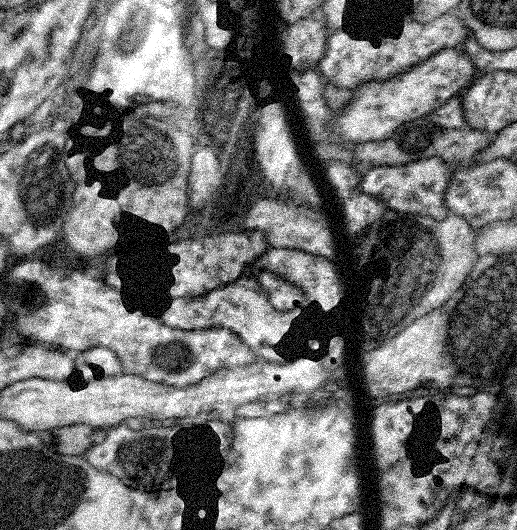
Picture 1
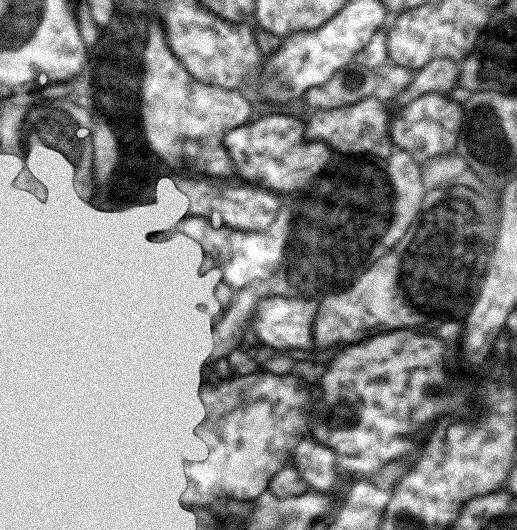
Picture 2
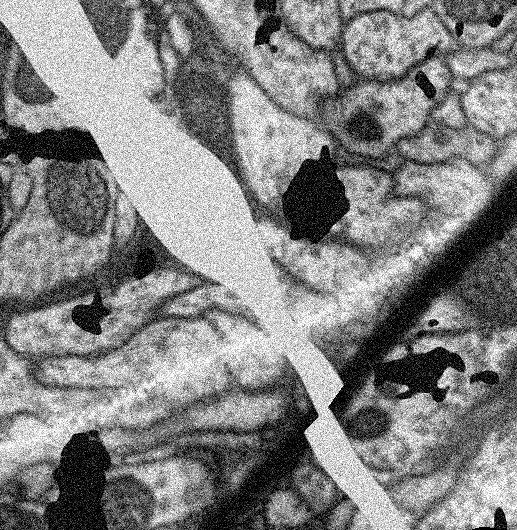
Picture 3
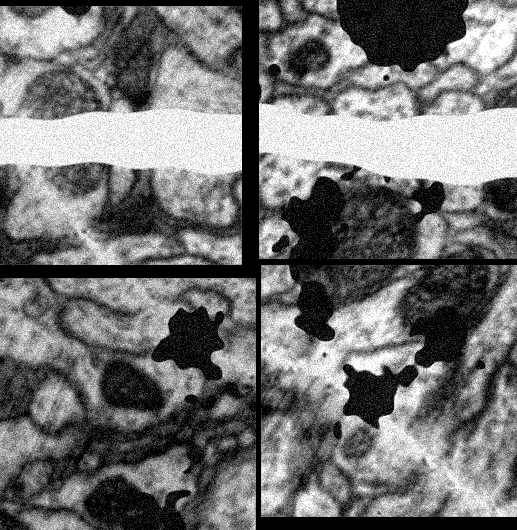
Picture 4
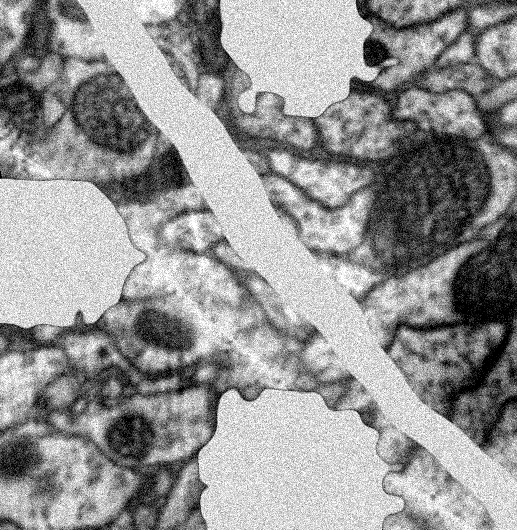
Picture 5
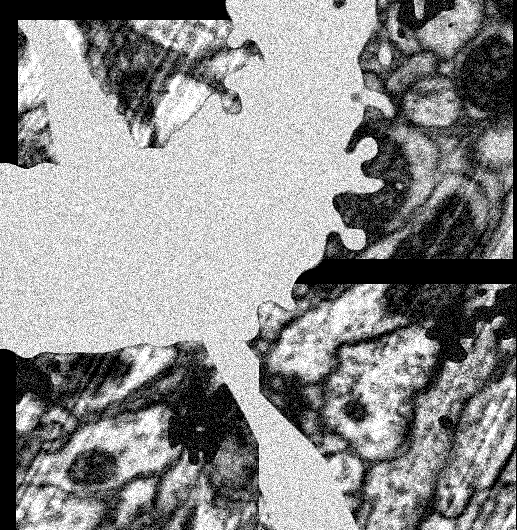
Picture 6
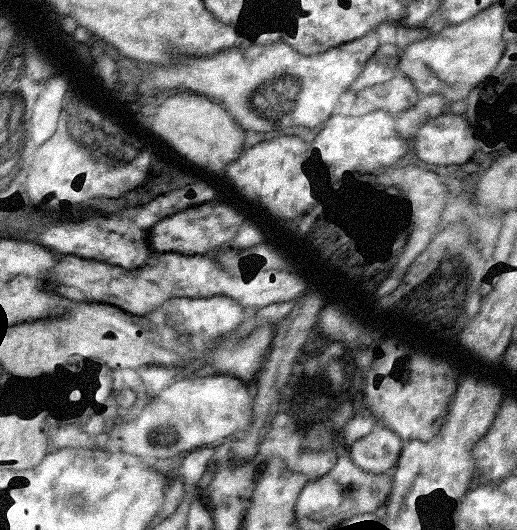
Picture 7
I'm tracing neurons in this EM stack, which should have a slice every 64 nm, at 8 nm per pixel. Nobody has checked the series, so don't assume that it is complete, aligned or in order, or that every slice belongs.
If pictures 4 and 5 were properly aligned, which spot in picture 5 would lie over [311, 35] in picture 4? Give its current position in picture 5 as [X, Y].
[374, 39]

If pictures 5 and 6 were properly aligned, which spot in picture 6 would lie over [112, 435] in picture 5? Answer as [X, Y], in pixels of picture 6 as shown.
[67, 472]

